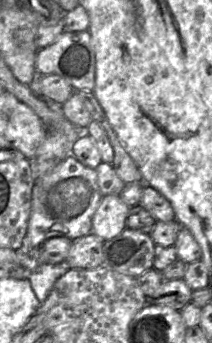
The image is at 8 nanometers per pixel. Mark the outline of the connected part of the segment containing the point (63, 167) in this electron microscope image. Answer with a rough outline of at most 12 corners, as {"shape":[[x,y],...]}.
{"shape":[[70,154],[36,178],[21,248],[90,234],[96,170]]}

